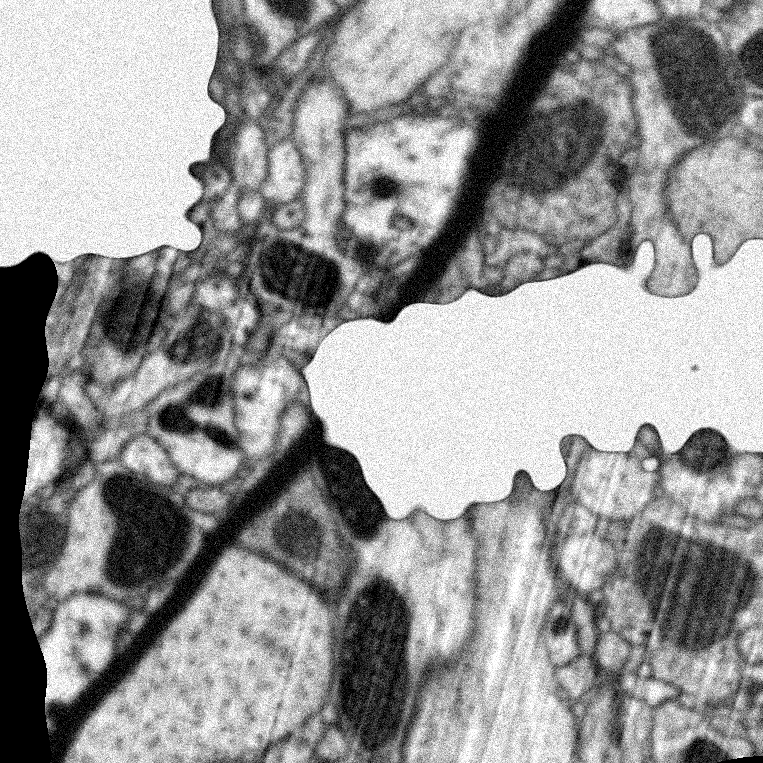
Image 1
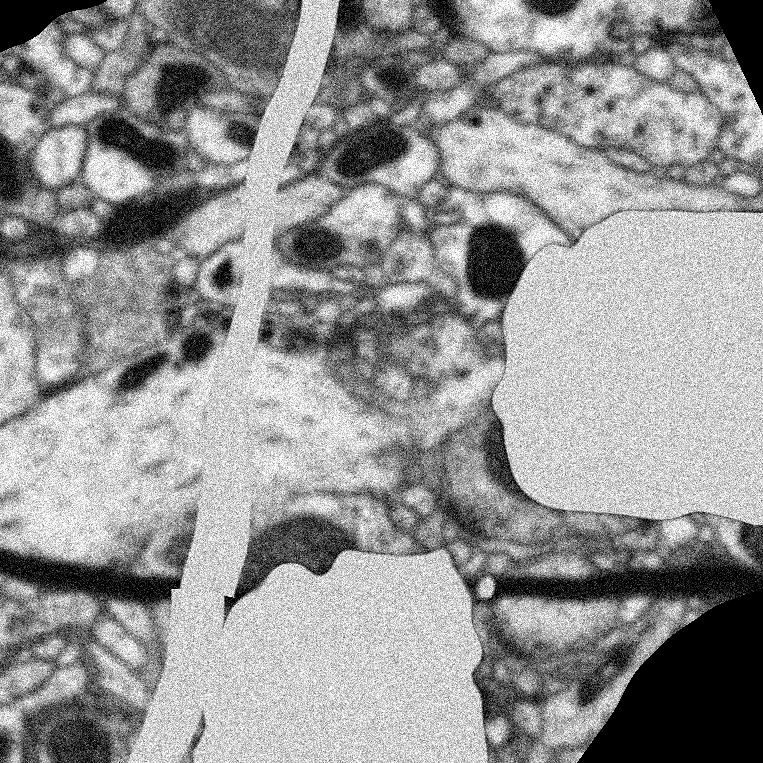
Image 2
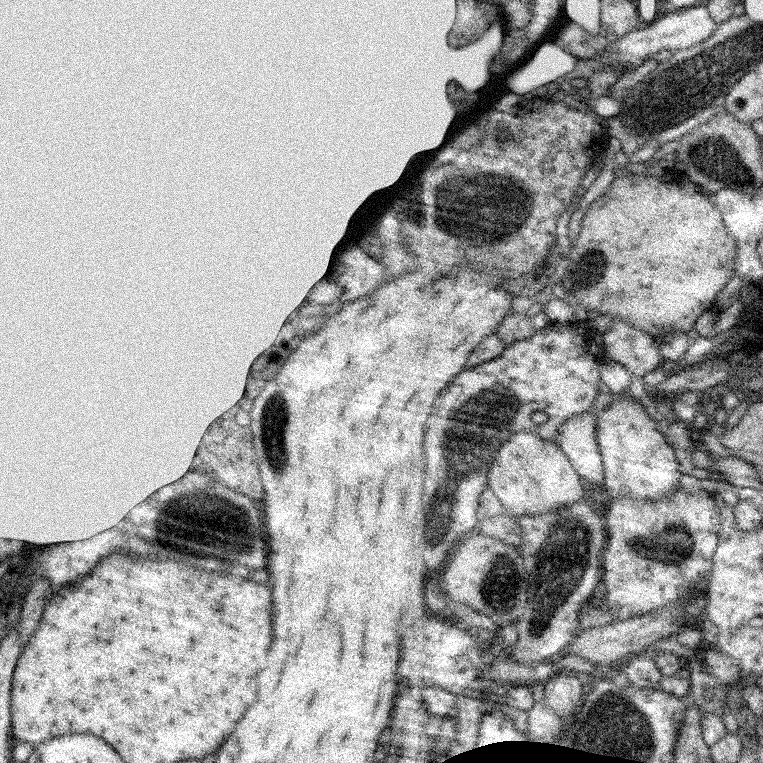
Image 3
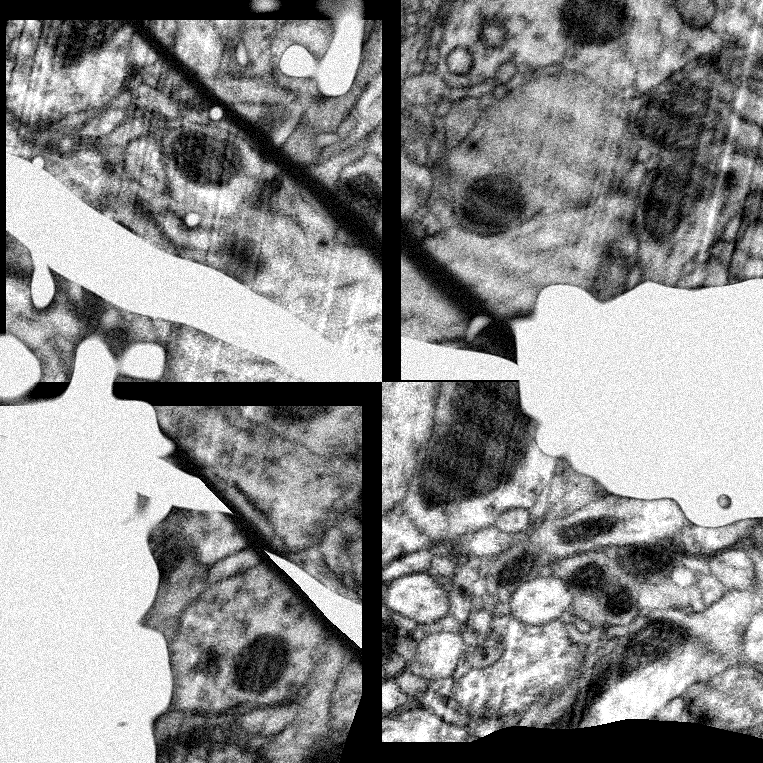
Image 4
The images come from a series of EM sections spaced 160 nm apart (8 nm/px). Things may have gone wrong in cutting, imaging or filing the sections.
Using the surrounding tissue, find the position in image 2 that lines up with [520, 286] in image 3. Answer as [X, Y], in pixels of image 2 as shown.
[466, 512]

